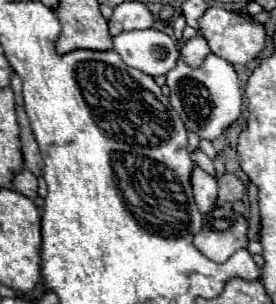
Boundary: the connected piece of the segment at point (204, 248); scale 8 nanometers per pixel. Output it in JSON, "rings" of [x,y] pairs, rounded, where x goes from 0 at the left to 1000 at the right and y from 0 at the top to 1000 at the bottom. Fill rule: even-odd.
{"rings":[[[783,684],[732,711],[732,757],[703,776],[703,809],[768,862],[819,862],[855,822],[899,809],[899,730],[819,684]]]}

